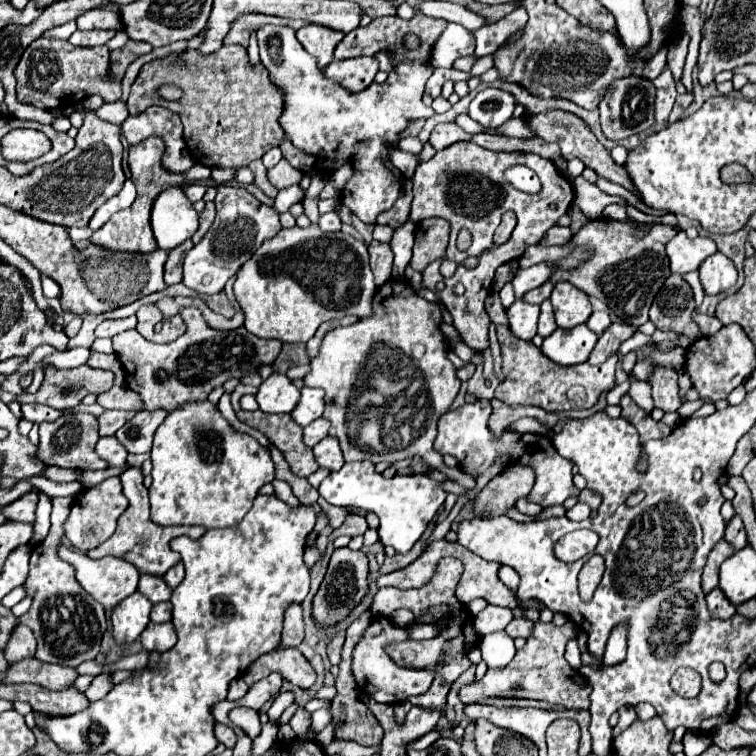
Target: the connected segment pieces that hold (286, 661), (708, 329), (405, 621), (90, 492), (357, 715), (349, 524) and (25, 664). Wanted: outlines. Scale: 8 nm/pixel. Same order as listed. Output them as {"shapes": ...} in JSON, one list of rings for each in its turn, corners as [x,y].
{"shapes":[[[[281,646],[265,656],[259,656],[259,660],[249,666],[243,680],[247,684],[253,684],[255,680],[269,676],[271,672],[279,672],[285,680],[289,680],[299,688],[309,688],[315,682],[313,666],[297,648]]],[[[696,310],[693,312],[692,320],[699,326],[704,336],[715,335],[723,326],[720,320],[715,316],[705,316]]],[[[400,609],[397,610],[397,612],[393,612],[393,614],[389,616],[389,620],[391,620],[395,626],[405,628],[405,626],[409,626],[409,624],[415,620],[415,616],[410,610]]],[[[107,478],[101,484],[83,490],[75,498],[75,502],[71,506],[71,512],[69,512],[69,516],[67,516],[65,524],[63,524],[67,540],[77,550],[89,552],[91,548],[95,548],[95,546],[103,544],[107,538],[111,538],[111,534],[115,532],[115,522],[127,510],[127,506],[129,506],[129,500],[123,496],[119,478]]],[[[363,612],[349,628],[347,628],[347,638],[345,638],[345,631],[338,632],[330,641],[327,648],[327,655],[332,665],[339,664],[339,676],[335,680],[335,688],[337,688],[337,695],[331,702],[331,722],[335,722],[335,738],[337,740],[355,740],[363,746],[379,746],[381,738],[383,738],[383,728],[377,722],[377,718],[373,716],[373,712],[358,700],[359,689],[355,684],[353,672],[351,672],[351,662],[353,662],[353,650],[357,646],[357,642],[361,640],[363,632],[371,626],[373,622],[373,614],[371,612]]],[[[351,512],[351,514],[345,518],[343,526],[339,526],[337,530],[333,530],[333,534],[329,536],[329,540],[335,540],[335,538],[341,536],[341,534],[347,534],[347,536],[361,536],[361,534],[365,534],[367,528],[369,528],[369,524],[367,524],[365,516],[359,516],[359,514],[353,514],[353,512]]],[[[29,656],[19,662],[9,662],[3,680],[5,684],[29,682],[29,684],[43,686],[47,690],[63,690],[71,686],[75,676],[77,672],[73,668],[61,666],[61,664],[49,664],[49,662],[37,660],[35,656]]]]}

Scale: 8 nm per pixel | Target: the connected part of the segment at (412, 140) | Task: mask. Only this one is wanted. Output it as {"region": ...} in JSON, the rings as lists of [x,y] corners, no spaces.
{"region":[[[409,136],[399,140],[398,148],[404,152],[410,152],[417,155],[421,152],[423,144],[417,137]]]}

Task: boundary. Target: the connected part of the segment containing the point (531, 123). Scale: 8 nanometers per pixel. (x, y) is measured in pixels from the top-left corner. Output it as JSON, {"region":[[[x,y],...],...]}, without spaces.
{"region":[[[549,110],[549,112],[541,112],[541,114],[523,116],[523,120],[525,120],[525,124],[527,124],[539,138],[543,138],[545,142],[555,142],[555,144],[559,144],[561,154],[563,154],[567,160],[579,158],[585,166],[589,166],[591,170],[595,170],[599,178],[605,178],[605,180],[609,180],[609,182],[615,182],[615,184],[627,188],[627,190],[633,192],[633,194],[637,192],[637,190],[633,188],[635,184],[633,184],[633,180],[631,180],[631,176],[629,176],[625,164],[617,164],[617,162],[611,158],[609,150],[597,140],[597,136],[591,132],[591,128],[589,128],[577,114],[565,112],[565,110]]]}

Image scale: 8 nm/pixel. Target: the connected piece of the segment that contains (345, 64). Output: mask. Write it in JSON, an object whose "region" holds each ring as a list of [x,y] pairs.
{"region":[[[357,57],[347,58],[347,60],[333,60],[323,72],[331,80],[339,82],[345,90],[361,92],[373,82],[379,68],[377,68],[377,58]]]}

